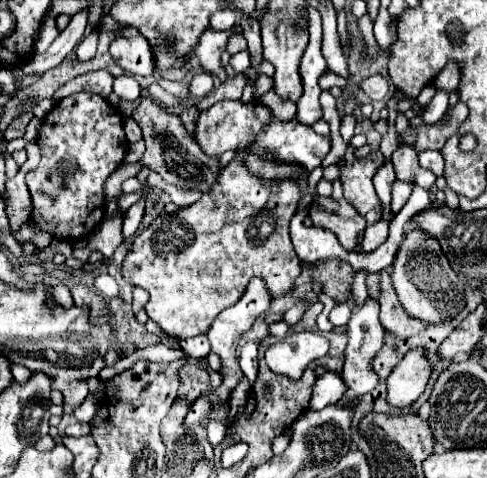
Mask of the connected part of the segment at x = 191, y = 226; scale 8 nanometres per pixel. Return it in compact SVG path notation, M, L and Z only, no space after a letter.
M238 152L238 156L222 170L214 190L202 196L196 204L154 218L152 224L134 238L130 252L122 262L122 278L132 282L132 286L142 286L150 292L146 312L150 320L172 338L184 340L206 334L214 318L242 298L246 284L254 276L262 276L272 298L284 296L294 286L296 276L300 276L300 260L292 248L288 224L302 198L302 190L290 180L280 180L270 188L264 186L262 180L250 174L242 164L244 154L246 152Z

